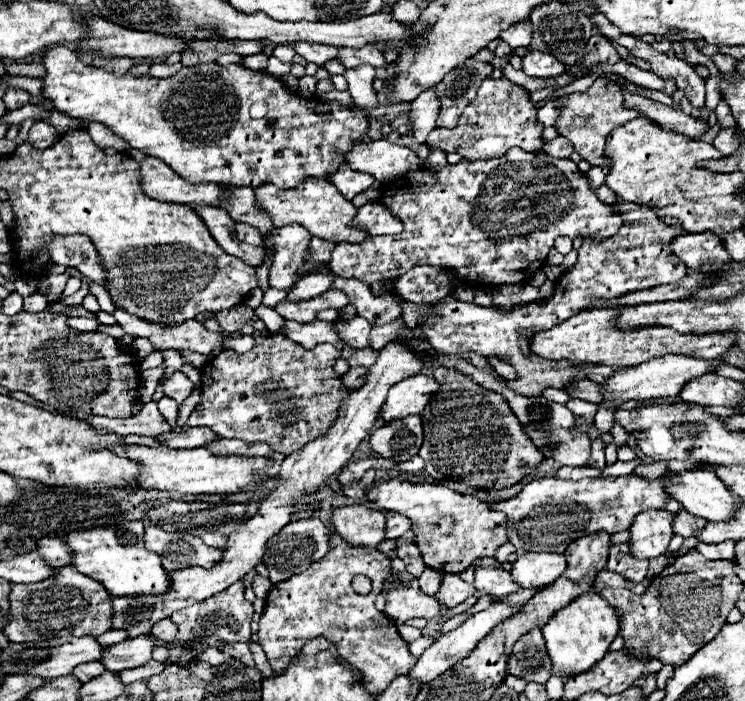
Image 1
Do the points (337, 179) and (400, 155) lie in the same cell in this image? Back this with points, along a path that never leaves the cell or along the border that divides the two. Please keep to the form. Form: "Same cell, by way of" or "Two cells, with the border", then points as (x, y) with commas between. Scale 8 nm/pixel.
Two cells, with the border (345, 162), (347, 164), (350, 164), (353, 170), (366, 172), (368, 175), (374, 176), (376, 178), (377, 184)

